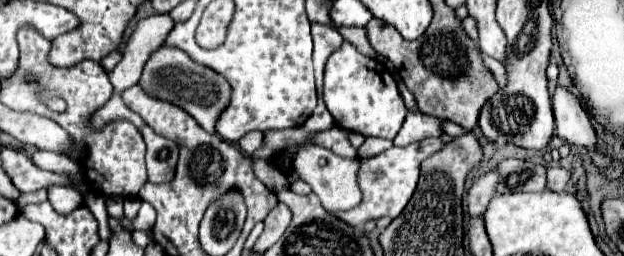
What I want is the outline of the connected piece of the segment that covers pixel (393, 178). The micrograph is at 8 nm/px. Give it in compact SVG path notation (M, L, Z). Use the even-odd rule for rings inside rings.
M433 137L433 139L423 139L423 141L417 141L417 143L411 143L407 147L391 147L371 159L363 159L361 163L361 169L359 169L359 177L363 177L363 185L361 185L361 191L363 191L363 201L349 209L349 211L339 211L339 213L333 213L335 217L339 217L339 221L345 221L347 225L351 227L357 227L357 225L363 225L365 221L369 219L379 219L379 217L397 217L403 207L407 205L407 201L411 199L413 191L415 191L415 185L417 185L417 179L419 179L419 163L433 155L435 151L439 151L443 147L443 141L439 137Z

